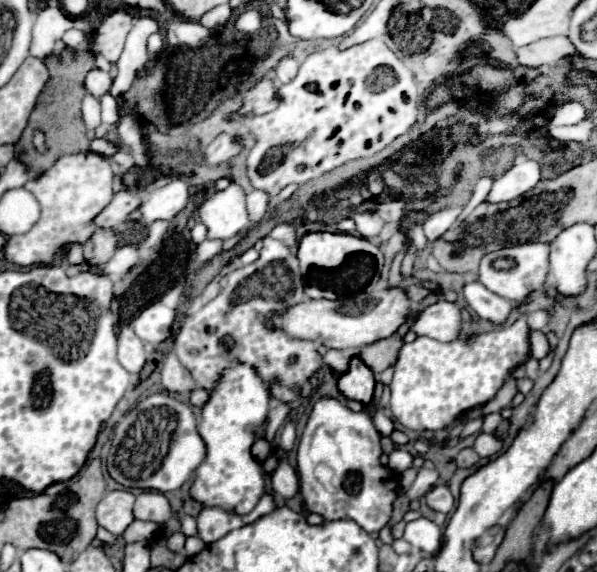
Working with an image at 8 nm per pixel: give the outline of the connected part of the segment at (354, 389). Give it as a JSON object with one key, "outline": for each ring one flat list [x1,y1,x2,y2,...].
{"outline":[[352,357,348,371,342,373,338,379,338,389,348,399,362,401,364,405,368,405,372,401,374,385,376,385,374,373,364,365,364,361,360,361,360,357]]}

